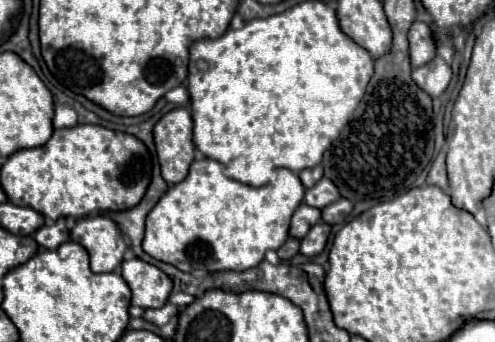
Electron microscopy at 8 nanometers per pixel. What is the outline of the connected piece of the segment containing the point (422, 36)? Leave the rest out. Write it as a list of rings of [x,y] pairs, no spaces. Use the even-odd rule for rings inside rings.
[[[413,22],[409,28],[409,54],[411,54],[411,66],[423,66],[425,62],[433,60],[437,50],[433,46],[431,28],[425,22]]]

